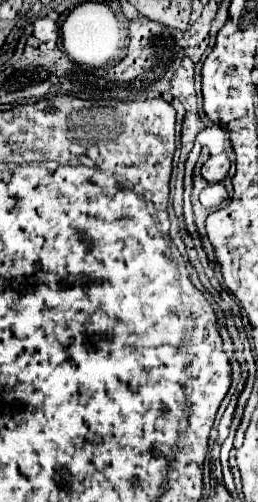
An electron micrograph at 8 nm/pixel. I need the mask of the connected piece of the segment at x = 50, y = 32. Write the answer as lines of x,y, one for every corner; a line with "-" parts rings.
39,18
39,20
35,20
33,26
35,26
33,36
41,42
51,42
51,40
59,38
59,24
49,20
49,18

